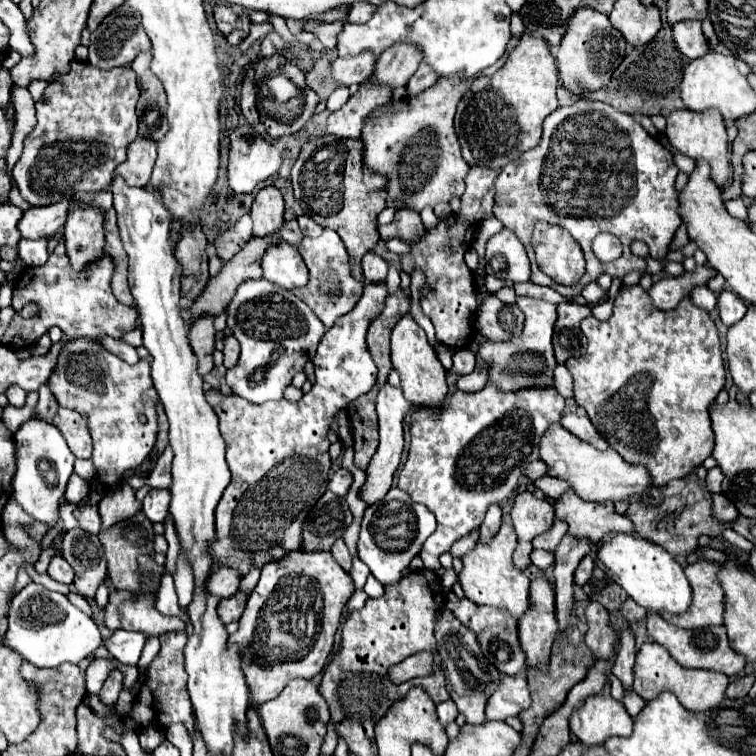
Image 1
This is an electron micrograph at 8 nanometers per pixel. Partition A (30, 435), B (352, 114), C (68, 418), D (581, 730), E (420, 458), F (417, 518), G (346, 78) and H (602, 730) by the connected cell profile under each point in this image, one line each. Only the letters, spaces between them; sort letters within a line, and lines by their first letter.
A
B
C
D H
E
F
G

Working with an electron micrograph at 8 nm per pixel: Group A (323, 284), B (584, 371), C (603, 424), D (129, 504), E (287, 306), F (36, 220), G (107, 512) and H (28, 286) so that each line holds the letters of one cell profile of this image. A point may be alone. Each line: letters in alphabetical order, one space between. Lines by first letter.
A
B C
D G
E
F
H

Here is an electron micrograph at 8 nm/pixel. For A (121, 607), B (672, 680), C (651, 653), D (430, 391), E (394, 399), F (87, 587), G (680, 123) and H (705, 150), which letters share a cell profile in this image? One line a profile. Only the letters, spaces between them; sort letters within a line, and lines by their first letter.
A
B C
D
E
F
G H

